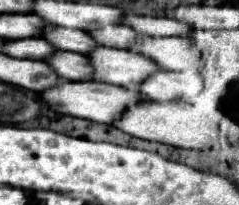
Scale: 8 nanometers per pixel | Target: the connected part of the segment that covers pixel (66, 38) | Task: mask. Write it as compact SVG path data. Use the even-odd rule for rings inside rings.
M45 26L43 38L51 42L51 46L55 46L57 50L71 50L79 54L87 54L97 46L97 42L87 32L63 26Z

